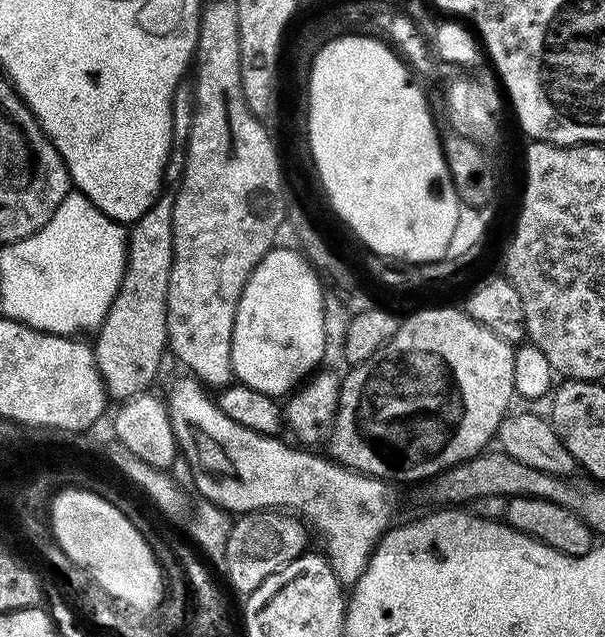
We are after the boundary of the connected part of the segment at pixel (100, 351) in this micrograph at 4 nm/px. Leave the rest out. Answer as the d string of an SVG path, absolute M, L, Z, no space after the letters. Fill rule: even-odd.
M169 190L162 191L147 211L127 228L127 247L125 249L125 269L119 282L119 290L103 318L101 327L96 329L93 357L105 383L105 391L110 401L124 402L144 396L150 391L153 379L161 368L161 359L167 356L169 335L167 334L167 286L173 265L173 197Z

